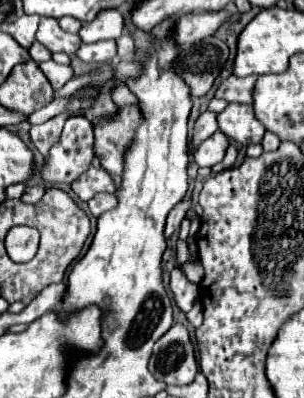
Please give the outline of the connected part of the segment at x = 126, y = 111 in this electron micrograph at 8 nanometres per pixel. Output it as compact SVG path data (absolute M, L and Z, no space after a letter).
M123 106L113 122L95 126L95 154L109 174L123 174L125 152L133 142L137 126L143 124L143 114L137 106Z

